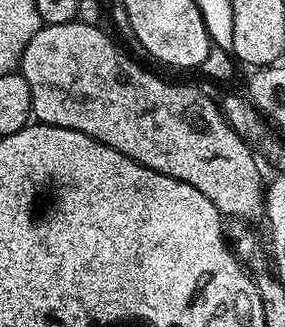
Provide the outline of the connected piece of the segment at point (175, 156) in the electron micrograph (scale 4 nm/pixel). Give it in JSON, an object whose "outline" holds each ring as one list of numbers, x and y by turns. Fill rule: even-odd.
{"outline":[[73,21,71,23,63,23,62,25,41,26,40,31,34,33,34,37,30,37,30,41,20,57,18,71,19,74,26,77,26,85,30,85,32,114,35,122,54,125,55,127,65,127,66,129,74,129,78,133,86,133,90,137,94,137,100,143,112,147,118,153,130,157,135,163,139,163,141,167,149,167,158,173,166,173,178,181,186,181,186,185,194,185,194,189,198,189,198,193,202,193,202,197,207,197,207,199,220,210,221,216,234,219,246,219,249,221,255,220,255,215,257,214,259,216,262,211,266,183,265,180,260,180,260,167,256,164,255,157,252,156,253,148,244,136,239,135,239,133,225,121,217,100,215,98,212,100,210,96,203,95,196,87,187,87,184,83,167,83,166,80,159,79,154,72,147,71,144,67,139,67,130,56,123,55,123,53,116,48,115,41,112,40,102,28,103,26,94,23]]}

